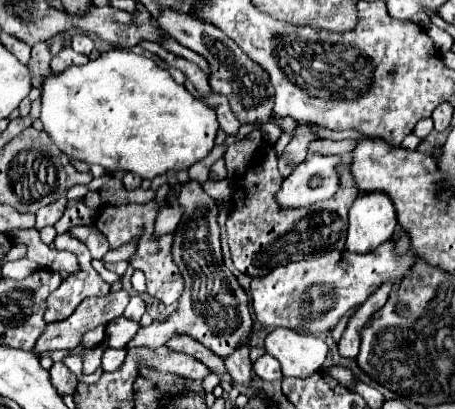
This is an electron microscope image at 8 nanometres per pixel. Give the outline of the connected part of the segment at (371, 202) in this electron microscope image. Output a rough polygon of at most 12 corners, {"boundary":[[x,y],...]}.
{"boundary":[[359,194],[346,250],[365,254],[393,236],[385,194]]}

